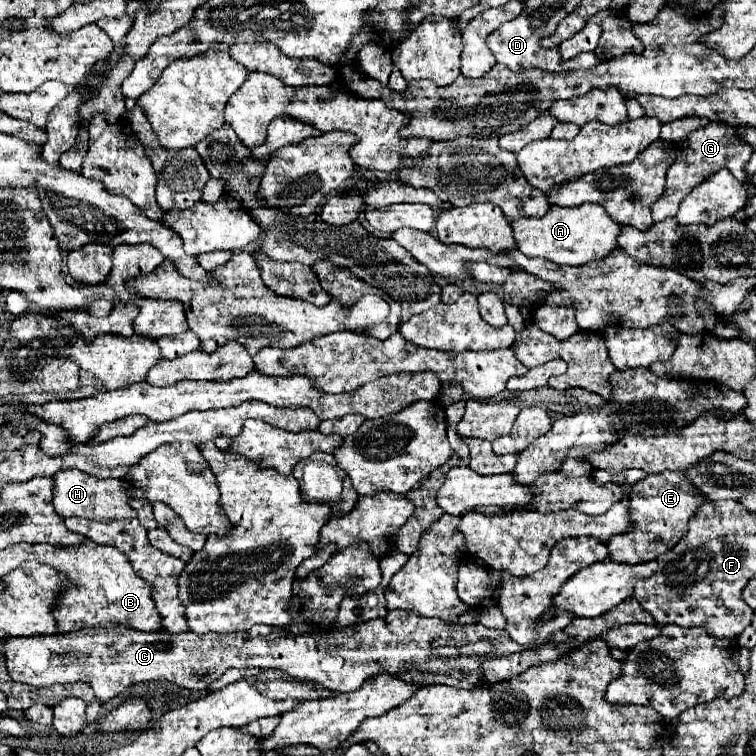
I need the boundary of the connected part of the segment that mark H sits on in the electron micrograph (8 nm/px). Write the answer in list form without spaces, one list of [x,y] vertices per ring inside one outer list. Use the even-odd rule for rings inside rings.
[[[62,470],[54,476],[54,508],[62,518],[76,516],[78,518],[94,518],[94,520],[116,520],[116,518],[134,518],[136,510],[128,504],[128,492],[122,486],[122,480],[116,478],[94,478],[90,474],[82,474],[80,470]]]

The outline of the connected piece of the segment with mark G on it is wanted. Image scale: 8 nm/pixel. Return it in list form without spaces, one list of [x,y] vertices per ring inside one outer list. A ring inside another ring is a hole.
[[[710,122],[704,128],[698,128],[694,132],[690,132],[686,138],[682,138],[678,142],[678,152],[676,152],[676,162],[674,166],[670,166],[668,174],[666,174],[666,190],[664,196],[654,202],[652,206],[652,218],[654,222],[660,222],[664,218],[674,218],[678,212],[680,202],[706,178],[710,178],[712,174],[716,174],[718,170],[726,168],[730,172],[734,172],[734,176],[744,182],[746,180],[746,162],[750,160],[752,154],[752,146],[748,142],[744,142],[742,136],[738,136],[738,130],[732,126],[726,126],[724,122]]]

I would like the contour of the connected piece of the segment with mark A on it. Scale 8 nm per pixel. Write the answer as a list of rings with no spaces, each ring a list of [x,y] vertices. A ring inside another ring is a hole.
[[[580,204],[576,208],[552,206],[542,218],[522,218],[512,222],[512,230],[518,250],[524,256],[546,258],[560,266],[582,266],[594,260],[602,260],[618,248],[616,238],[622,232],[622,224],[612,220],[598,204]]]

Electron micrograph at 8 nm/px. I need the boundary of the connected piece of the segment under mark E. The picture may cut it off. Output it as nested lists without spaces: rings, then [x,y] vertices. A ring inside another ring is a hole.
[[[682,472],[646,476],[640,482],[636,482],[630,488],[630,506],[628,506],[632,528],[624,534],[622,548],[614,546],[612,550],[612,542],[610,542],[610,558],[624,564],[640,564],[640,562],[656,560],[660,554],[672,550],[676,542],[682,538],[682,534],[686,534],[686,522],[690,520],[690,514],[694,514],[696,510],[698,490],[694,488],[692,492],[690,486],[692,482],[688,482],[688,478],[684,478]]]

